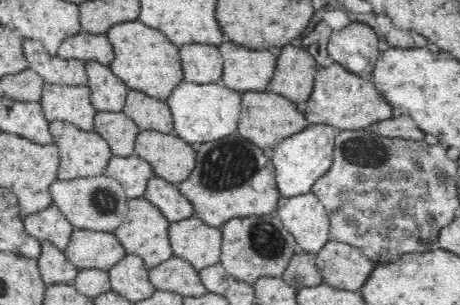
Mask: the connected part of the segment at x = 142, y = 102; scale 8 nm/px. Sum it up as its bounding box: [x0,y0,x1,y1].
[122,89,172,134]

